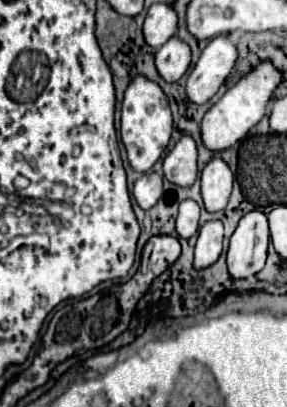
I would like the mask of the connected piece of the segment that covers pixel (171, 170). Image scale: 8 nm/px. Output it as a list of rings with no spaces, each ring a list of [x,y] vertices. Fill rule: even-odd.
[[[183,135],[175,147],[167,153],[163,159],[163,171],[165,179],[169,179],[175,185],[189,187],[197,179],[197,145],[191,135]]]

